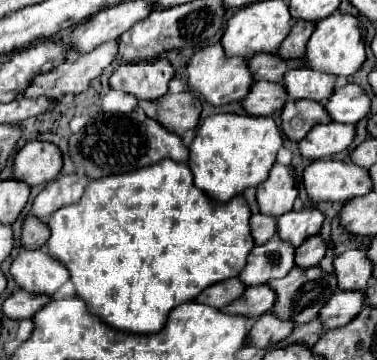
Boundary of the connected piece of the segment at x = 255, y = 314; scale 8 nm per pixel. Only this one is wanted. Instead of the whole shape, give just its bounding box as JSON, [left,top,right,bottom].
[225,284,275,318]

